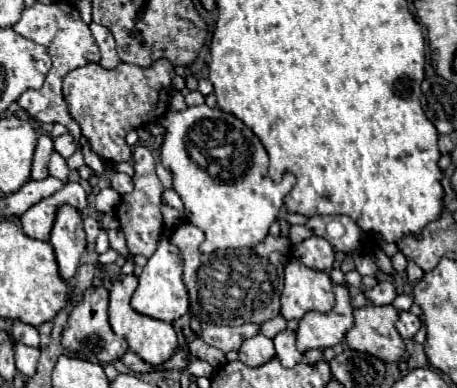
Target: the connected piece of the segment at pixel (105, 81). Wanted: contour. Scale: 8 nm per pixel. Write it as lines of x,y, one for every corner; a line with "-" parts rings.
162,58
150,68
138,68
132,64
120,62
118,68
114,70
104,70
100,64
86,64
82,68
72,70
66,74
64,84
62,84
62,94
68,104
70,116
80,124
82,134
88,138
92,150
102,158
102,160
114,160
114,162
128,162
130,160
130,146
126,144
126,134
134,128
144,126
146,122
158,120
168,110
168,98
170,98
170,86
174,78
174,66

